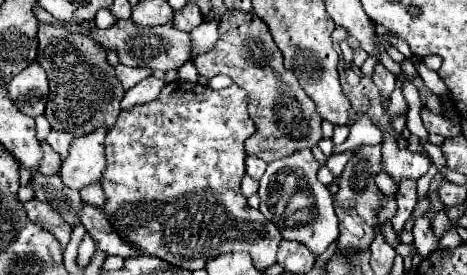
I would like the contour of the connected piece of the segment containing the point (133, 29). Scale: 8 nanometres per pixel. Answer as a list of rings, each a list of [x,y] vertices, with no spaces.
[[[118,19],[112,27],[100,29],[96,27],[96,21],[82,21],[80,23],[84,35],[92,37],[98,45],[106,49],[106,53],[116,51],[120,57],[120,63],[128,67],[146,67],[152,71],[178,71],[188,59],[190,59],[190,33],[178,31],[172,23],[160,25],[160,27],[140,27],[132,19],[124,21]]]

